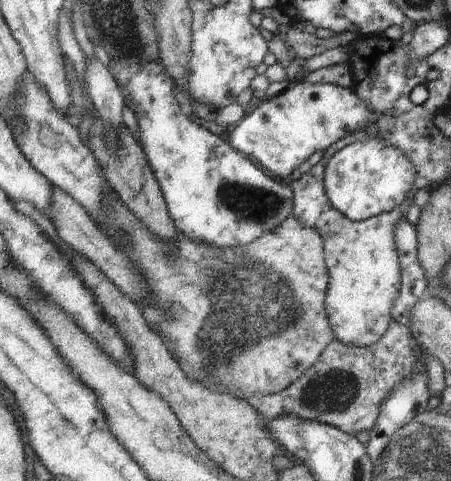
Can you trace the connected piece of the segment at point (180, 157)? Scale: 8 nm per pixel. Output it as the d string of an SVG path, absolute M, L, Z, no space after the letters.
M117 60L111 62L111 78L117 86L125 86L133 104L137 106L135 118L139 126L141 148L147 158L147 166L159 186L167 214L175 230L185 236L185 240L197 246L209 246L215 250L229 250L247 246L267 232L275 232L287 218L293 216L293 192L287 182L277 182L259 168L253 160L231 150L223 136L215 136L201 126L189 122L175 104L171 96L171 78L161 64L147 64L137 60Z

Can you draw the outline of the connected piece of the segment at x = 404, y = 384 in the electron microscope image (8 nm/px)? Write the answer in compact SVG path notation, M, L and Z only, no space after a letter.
M399 220L397 222L397 228L395 228L395 248L399 252L399 264L401 264L401 290L399 290L399 296L395 298L395 306L391 310L391 316L393 316L393 322L403 326L407 332L409 332L409 348L411 348L411 354L413 354L413 360L415 360L415 368L409 376L405 376L403 380L399 380L391 392L381 400L379 404L379 412L377 412L377 418L375 418L375 424L369 428L369 442L365 446L367 450L367 456L369 460L373 460L381 448L389 442L389 436L405 426L413 416L421 414L427 410L427 404L429 404L429 378L427 378L427 358L425 358L425 352L421 348L421 344L417 342L417 338L413 336L413 330L411 330L411 312L413 312L413 306L417 306L419 300L425 300L427 298L427 278L425 278L425 270L421 268L419 260L417 260L417 230L407 222L407 220Z

